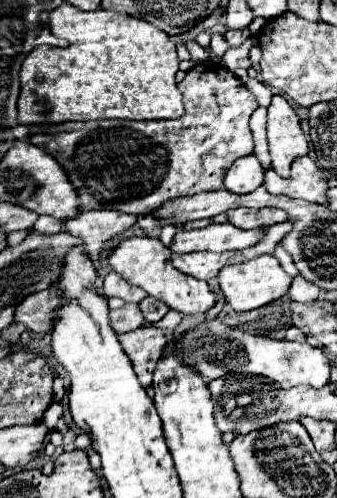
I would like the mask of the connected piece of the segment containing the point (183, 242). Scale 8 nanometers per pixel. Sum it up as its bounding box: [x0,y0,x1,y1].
[172,224,268,252]

